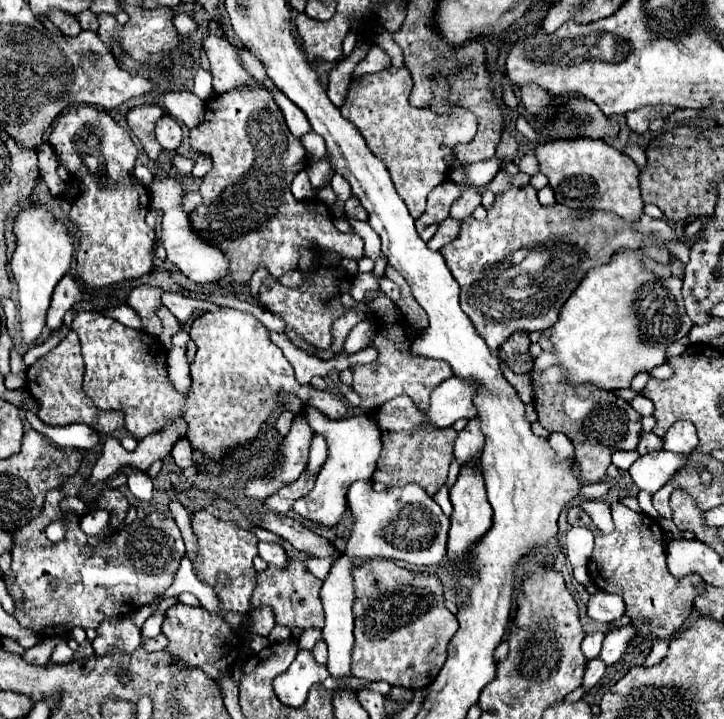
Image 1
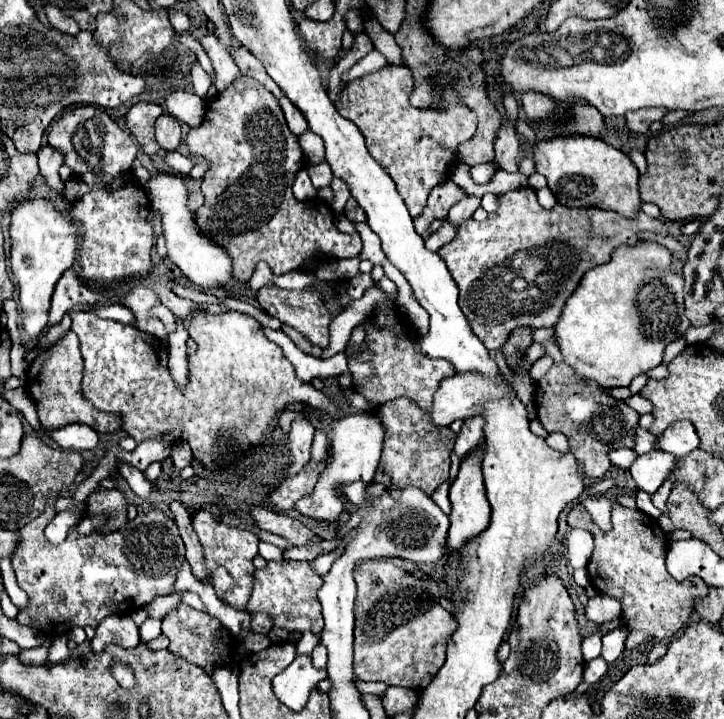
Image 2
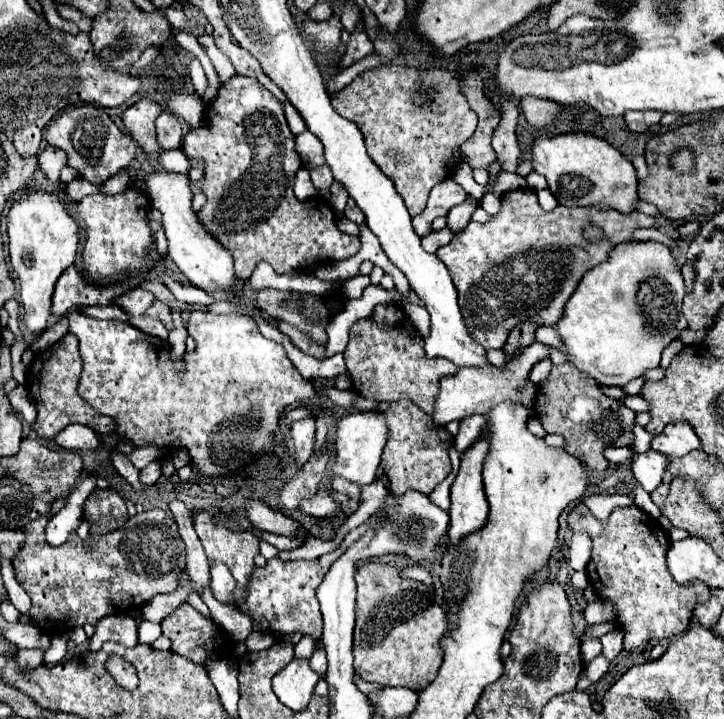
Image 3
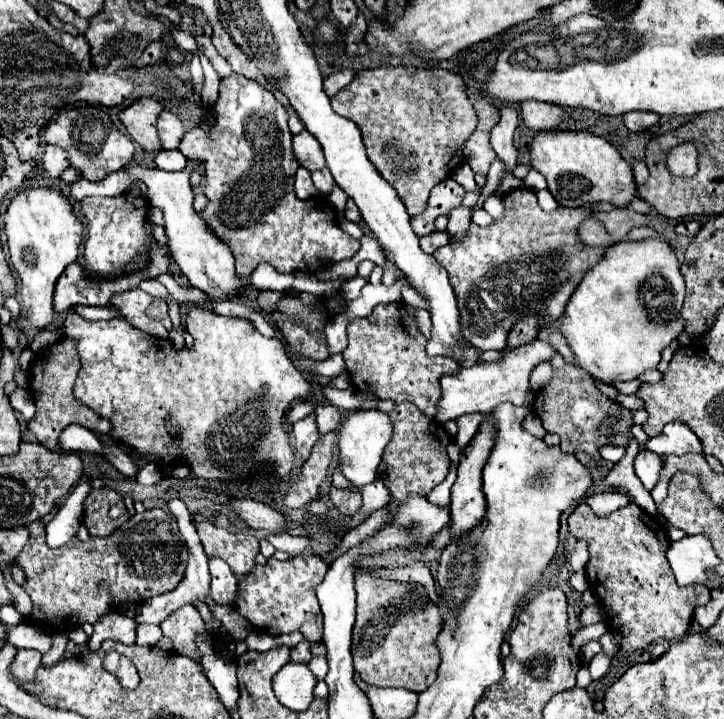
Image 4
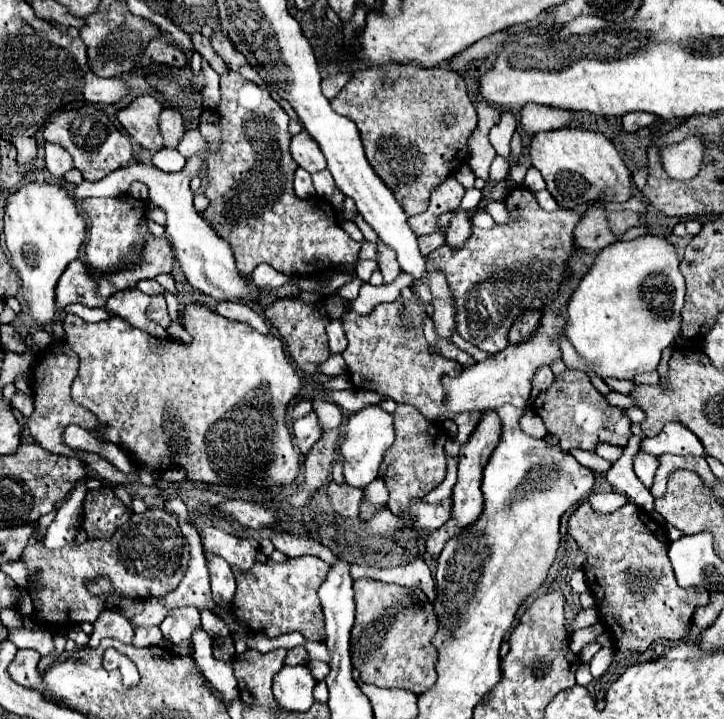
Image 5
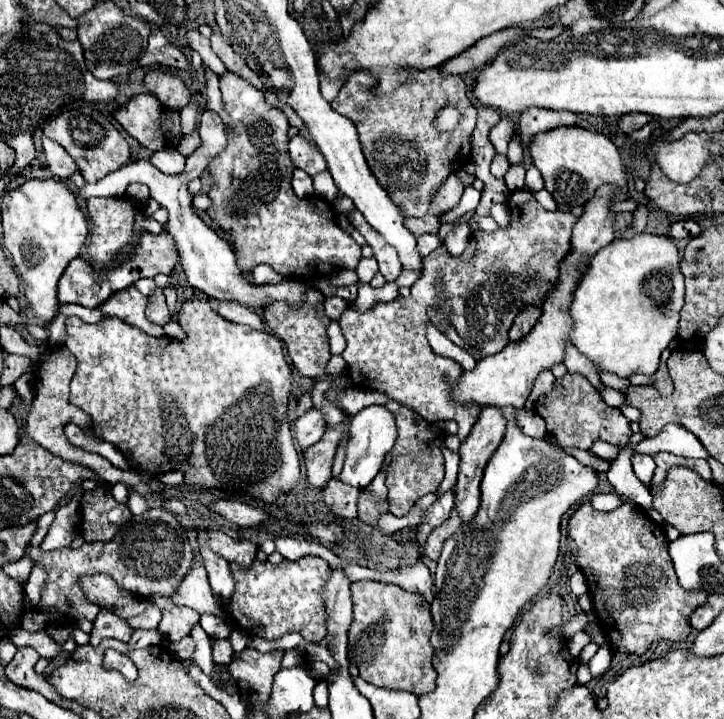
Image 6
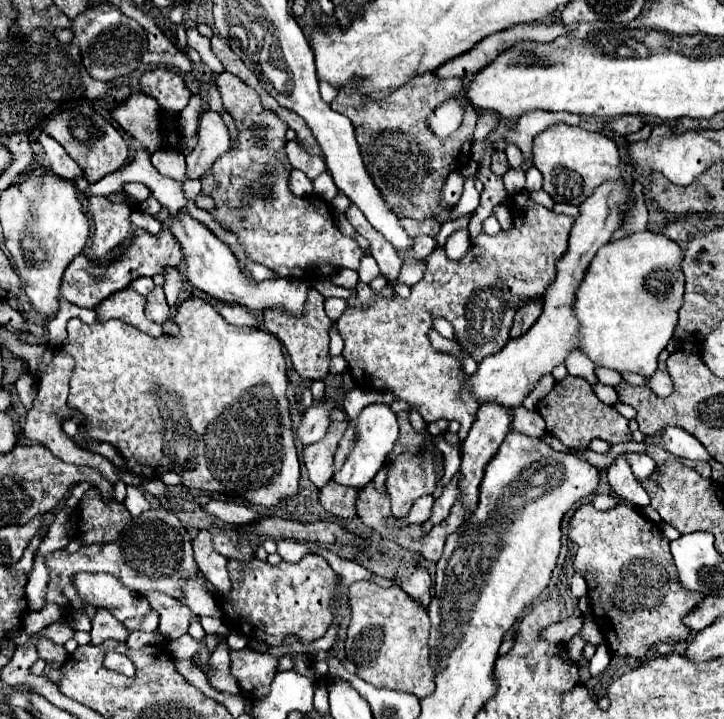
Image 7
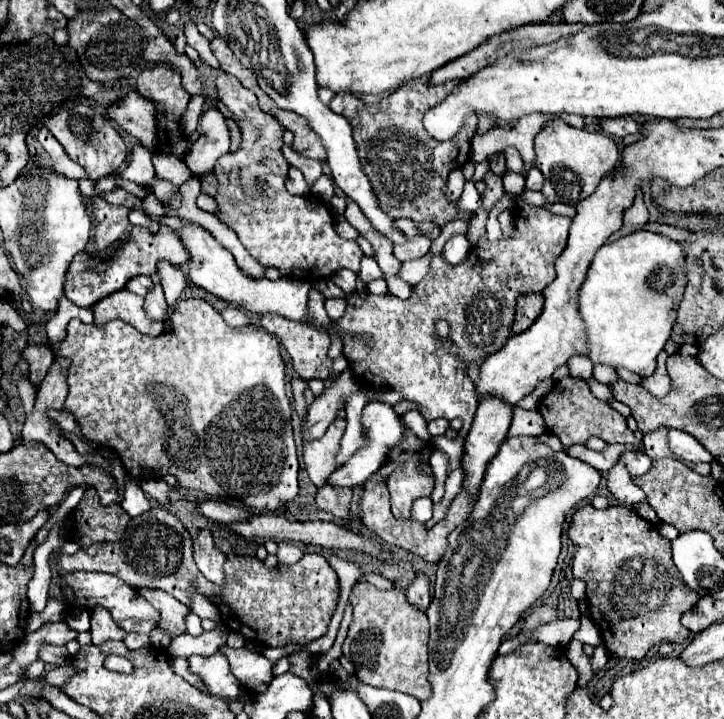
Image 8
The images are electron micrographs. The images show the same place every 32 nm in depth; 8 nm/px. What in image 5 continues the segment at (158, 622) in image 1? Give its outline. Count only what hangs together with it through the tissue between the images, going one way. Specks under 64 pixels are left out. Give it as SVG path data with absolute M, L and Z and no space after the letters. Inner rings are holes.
M152 626L152 628L136 628L132 646L146 648L146 646L156 646L160 642L162 642L162 632L160 632L158 626Z

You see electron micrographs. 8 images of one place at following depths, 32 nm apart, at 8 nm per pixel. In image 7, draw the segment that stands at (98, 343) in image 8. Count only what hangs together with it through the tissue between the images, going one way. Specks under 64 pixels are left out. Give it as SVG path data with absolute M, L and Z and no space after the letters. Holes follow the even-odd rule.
M190 298L190 300L180 302L172 320L178 324L180 334L178 336L162 334L158 338L152 338L152 336L140 332L138 328L134 328L134 326L130 326L122 320L108 320L104 324L96 322L96 324L90 324L90 326L76 320L76 318L72 318L68 322L68 338L60 346L64 352L68 352L74 358L74 372L70 376L68 406L84 416L82 426L84 426L86 434L96 442L112 444L120 452L120 456L124 458L126 470L140 476L140 478L146 478L146 480L160 478L166 472L176 472L176 474L180 474L184 486L198 488L198 490L204 490L208 494L216 492L216 494L242 498L244 502L248 502L252 506L262 506L262 508L274 508L282 500L292 498L298 492L300 466L298 466L294 434L292 434L292 426L290 426L290 402L286 398L286 388L288 388L290 380L288 380L288 374L286 374L288 368L286 368L284 356L282 356L282 344L276 340L276 336L272 336L272 334L268 334L260 328L228 324L202 298Z

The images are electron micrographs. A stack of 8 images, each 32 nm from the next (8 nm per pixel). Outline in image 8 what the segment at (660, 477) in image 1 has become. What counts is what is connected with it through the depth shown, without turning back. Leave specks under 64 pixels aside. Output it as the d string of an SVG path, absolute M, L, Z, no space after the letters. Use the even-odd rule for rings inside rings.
M636 450L622 452L618 460L628 468L630 476L642 476L652 466L652 460L644 452L636 452Z

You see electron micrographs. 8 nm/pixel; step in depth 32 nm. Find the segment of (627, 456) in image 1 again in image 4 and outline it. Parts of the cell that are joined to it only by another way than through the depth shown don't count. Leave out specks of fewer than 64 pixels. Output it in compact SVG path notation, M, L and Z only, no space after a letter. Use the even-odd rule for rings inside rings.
M604 446L604 448L600 448L598 450L600 452L600 456L604 458L604 460L608 460L608 462L618 462L622 456L624 456L624 448L616 448L616 446Z

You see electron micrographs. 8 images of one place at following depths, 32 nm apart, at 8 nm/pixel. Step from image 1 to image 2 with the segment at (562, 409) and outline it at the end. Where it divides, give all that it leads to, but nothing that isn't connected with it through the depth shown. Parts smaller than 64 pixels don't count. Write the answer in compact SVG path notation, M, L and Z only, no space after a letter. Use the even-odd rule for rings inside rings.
M554 364L550 368L550 372L536 382L536 414L538 420L542 422L542 426L546 428L546 432L562 432L568 438L570 444L570 452L576 456L576 460L582 464L584 474L592 480L596 478L604 478L606 470L610 468L610 458L608 458L608 450L614 448L634 448L634 430L638 426L638 412L628 408L626 402L622 400L614 400L612 396L608 396L596 382L592 380L580 380L576 374L572 374L572 368L566 364Z

